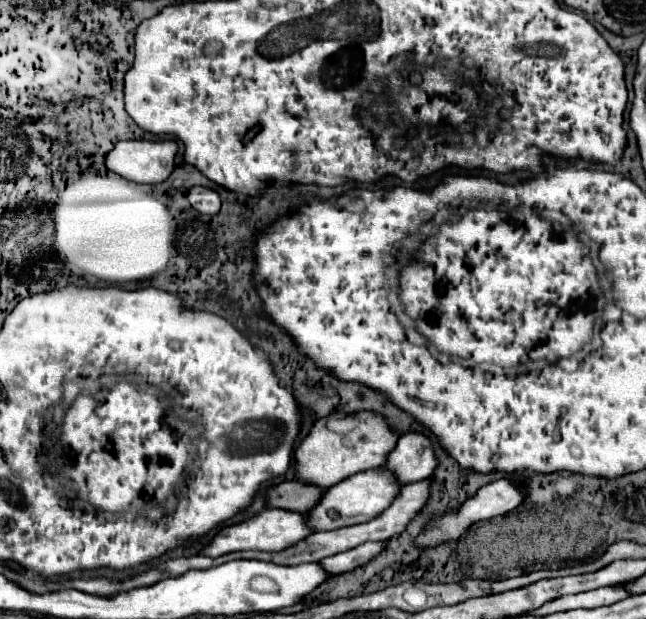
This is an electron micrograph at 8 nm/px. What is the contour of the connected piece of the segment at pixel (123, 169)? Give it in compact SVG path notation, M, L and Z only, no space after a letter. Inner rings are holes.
M174 140L116 142L106 156L106 168L130 182L158 184L172 174L176 152L178 144Z

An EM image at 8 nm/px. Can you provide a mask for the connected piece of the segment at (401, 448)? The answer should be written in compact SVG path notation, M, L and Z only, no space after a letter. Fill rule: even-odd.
M408 432L400 436L384 468L394 470L402 484L430 478L438 468L438 458L434 454L432 440L420 432Z

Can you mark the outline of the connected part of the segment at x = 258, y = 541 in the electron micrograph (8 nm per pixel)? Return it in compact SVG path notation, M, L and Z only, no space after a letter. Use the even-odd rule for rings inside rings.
M268 508L250 520L244 520L244 522L232 524L232 526L224 526L214 536L214 540L208 546L204 546L202 554L214 558L214 556L222 556L228 552L236 552L236 550L278 552L278 550L284 550L286 546L294 546L294 542L308 538L310 534L314 534L314 530L308 526L308 514L290 512L290 510L282 510L282 508Z

